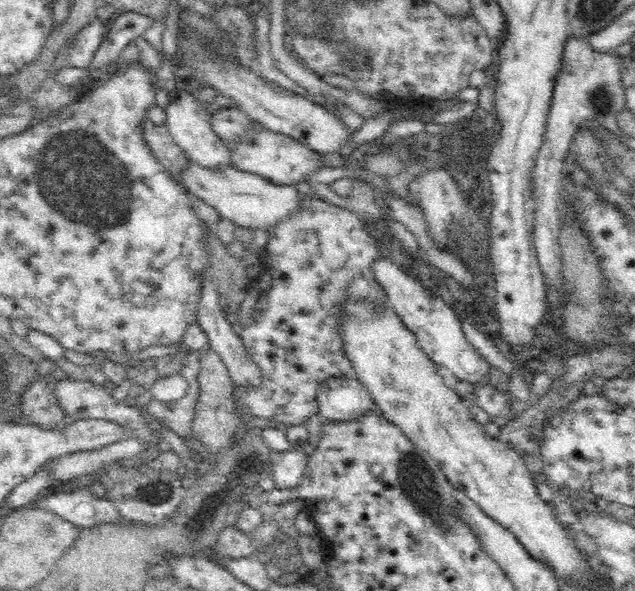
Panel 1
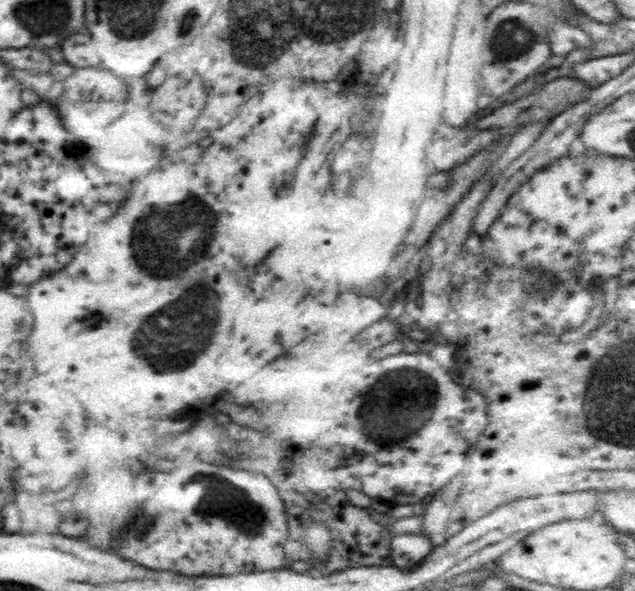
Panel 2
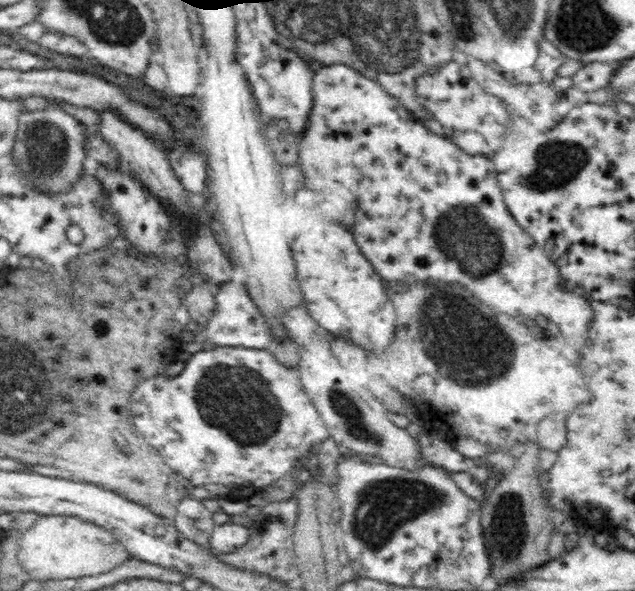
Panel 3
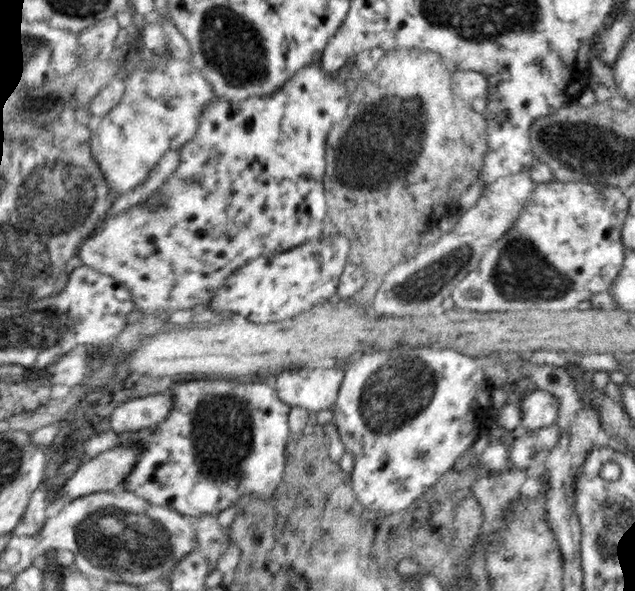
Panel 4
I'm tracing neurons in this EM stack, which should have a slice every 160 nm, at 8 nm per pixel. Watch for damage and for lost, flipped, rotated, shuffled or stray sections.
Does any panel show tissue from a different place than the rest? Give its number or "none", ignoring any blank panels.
none

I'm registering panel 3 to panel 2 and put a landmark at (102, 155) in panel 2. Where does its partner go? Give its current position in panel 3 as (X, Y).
(542, 166)

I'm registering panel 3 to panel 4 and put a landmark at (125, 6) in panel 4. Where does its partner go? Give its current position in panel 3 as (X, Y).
(560, 64)

